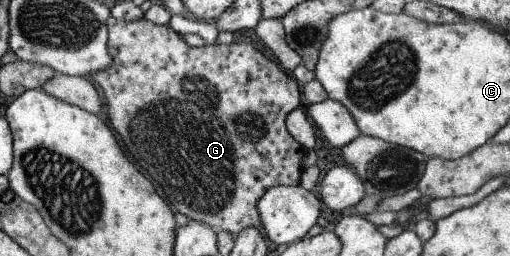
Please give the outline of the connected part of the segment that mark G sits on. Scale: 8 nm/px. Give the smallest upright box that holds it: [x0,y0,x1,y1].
[91,16,307,237]

